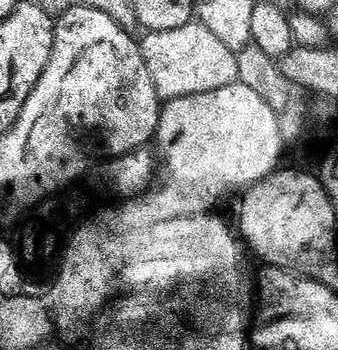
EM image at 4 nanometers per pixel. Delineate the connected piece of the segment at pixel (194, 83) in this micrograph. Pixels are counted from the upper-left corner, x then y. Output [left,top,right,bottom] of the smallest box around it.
[139,21,239,103]

